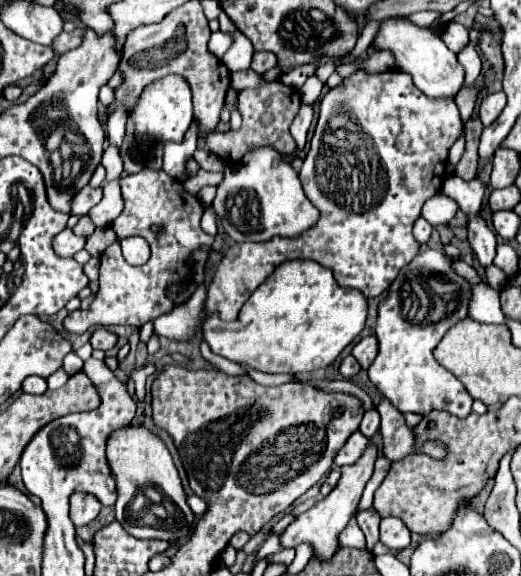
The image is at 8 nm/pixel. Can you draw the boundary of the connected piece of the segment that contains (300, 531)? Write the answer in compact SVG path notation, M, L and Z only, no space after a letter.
M370 443L370 445L364 449L362 457L360 457L354 465L342 467L342 469L340 469L340 473L342 473L342 475L340 475L340 481L338 481L338 485L332 489L332 493L326 495L326 499L318 501L318 503L316 503L314 507L310 507L308 511L304 511L294 523L290 523L290 525L286 527L286 531L282 533L282 545L284 545L284 547L296 547L296 545L300 545L302 541L308 541L308 543L314 545L314 549L316 549L314 555L316 555L316 557L320 557L320 559L332 557L332 555L336 553L336 549L338 549L338 533L348 525L352 513L354 513L356 507L358 507L358 501L360 501L360 497L362 497L362 491L364 491L368 479L372 477L376 457L378 457L378 449L376 449L376 445Z

